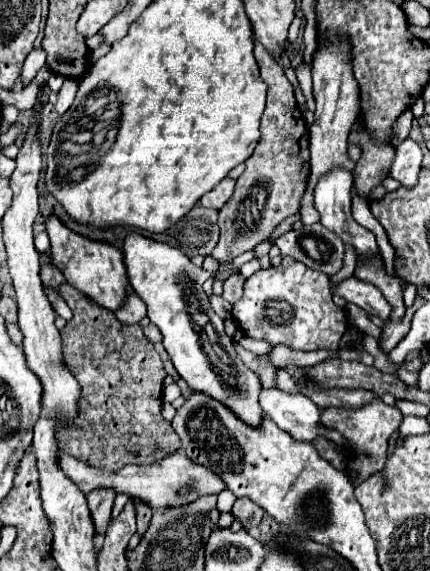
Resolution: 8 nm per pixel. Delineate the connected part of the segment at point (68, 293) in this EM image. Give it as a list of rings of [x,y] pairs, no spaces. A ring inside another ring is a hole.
[[[68,284],[60,286],[60,294],[74,312],[74,318],[66,322],[66,326],[60,332],[62,356],[68,370],[82,386],[78,418],[70,428],[60,430],[60,450],[86,462],[88,466],[104,470],[118,470],[126,464],[152,464],[176,452],[180,448],[180,438],[172,430],[172,424],[162,418],[162,380],[166,378],[166,372],[162,368],[158,352],[142,334],[142,328],[138,324],[126,326],[118,322],[110,310],[96,306],[90,298],[86,298]],[[156,446],[160,448],[160,452],[154,450]]]

